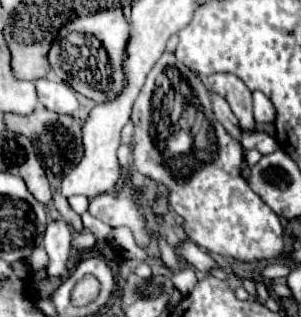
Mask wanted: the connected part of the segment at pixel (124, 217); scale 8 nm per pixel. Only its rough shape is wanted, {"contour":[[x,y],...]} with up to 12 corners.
{"contour":[[136,191],[102,193],[90,201],[90,215],[128,225],[140,247],[148,243]]}

